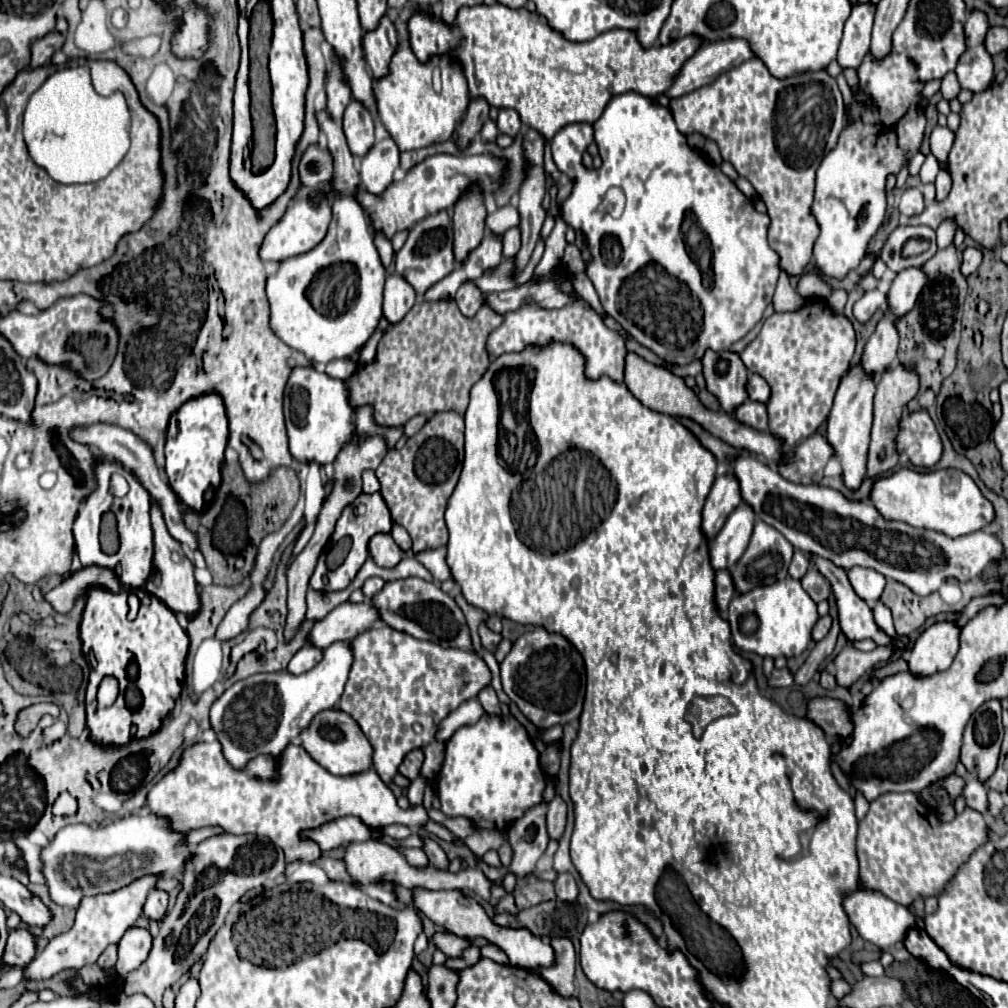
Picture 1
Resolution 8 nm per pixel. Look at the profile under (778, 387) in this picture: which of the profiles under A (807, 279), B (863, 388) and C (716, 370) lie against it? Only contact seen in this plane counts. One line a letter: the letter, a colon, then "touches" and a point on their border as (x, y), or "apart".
A: touches (816, 298)
B: touches (834, 396)
C: touches (744, 363)

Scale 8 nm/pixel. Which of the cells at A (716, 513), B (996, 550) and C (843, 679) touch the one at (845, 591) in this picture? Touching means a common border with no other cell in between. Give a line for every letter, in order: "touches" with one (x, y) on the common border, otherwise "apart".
A: apart
B: touches (831, 562)
C: touches (886, 645)

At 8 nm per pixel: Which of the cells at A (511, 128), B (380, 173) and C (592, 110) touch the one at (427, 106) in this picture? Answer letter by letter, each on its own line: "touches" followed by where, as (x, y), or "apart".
A: apart
B: touches (394, 141)
C: touches (436, 54)

